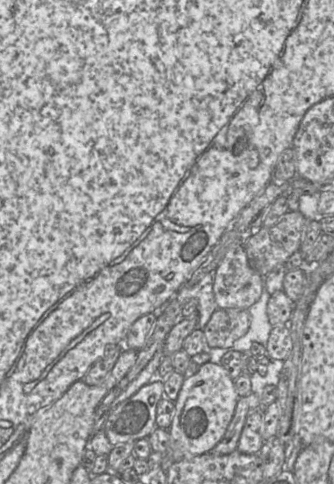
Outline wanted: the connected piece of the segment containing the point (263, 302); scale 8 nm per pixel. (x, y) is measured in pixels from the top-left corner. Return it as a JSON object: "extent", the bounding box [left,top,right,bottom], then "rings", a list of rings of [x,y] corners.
{"extent":[229,279,274,352],"rings":[[[263,279],[263,291],[259,300],[249,308],[250,327],[248,332],[236,340],[229,351],[249,352],[253,343],[258,342],[267,349],[270,333],[274,328],[268,318],[267,306],[271,294],[266,290]]]}

